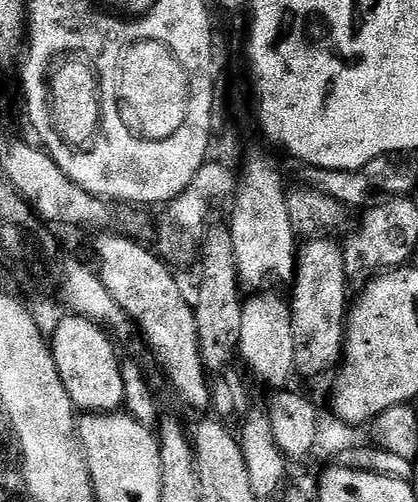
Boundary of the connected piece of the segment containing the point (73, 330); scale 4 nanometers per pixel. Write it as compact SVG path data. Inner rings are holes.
M65 315L65 320L50 332L50 351L52 361L58 370L60 380L68 391L68 398L81 413L84 414L112 414L125 403L123 374L121 372L122 360L116 357L116 350L111 340L98 328L95 321L87 317Z

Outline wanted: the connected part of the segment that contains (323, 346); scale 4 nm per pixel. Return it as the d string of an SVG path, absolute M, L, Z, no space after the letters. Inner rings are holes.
M318 241L305 243L308 245L305 248L303 245L299 249L294 275L290 280L292 283L290 328L296 337L294 368L299 375L301 372L304 376L320 376L328 371L331 373L342 356L343 333L336 326L336 310L346 292L344 278L346 261L339 251L328 252L327 246Z

